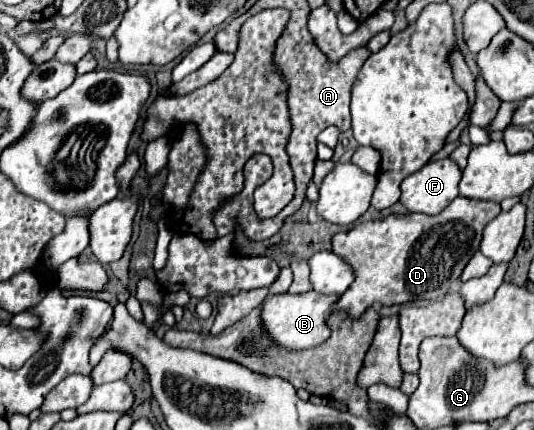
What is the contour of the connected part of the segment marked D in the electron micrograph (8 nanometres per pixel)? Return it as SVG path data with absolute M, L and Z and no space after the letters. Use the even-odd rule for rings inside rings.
M457 196L441 214L435 214L435 216L389 214L383 220L365 222L351 230L339 232L337 236L333 236L333 252L343 260L347 260L347 264L355 272L355 280L351 282L347 292L339 296L339 300L333 306L333 312L347 312L347 316L359 318L375 302L381 306L395 306L395 304L407 304L415 300L443 300L443 296L459 280L463 268L467 266L467 260L471 260L475 250L479 248L485 226L499 212L501 208L495 202L481 202L481 200L469 200L469 198Z

